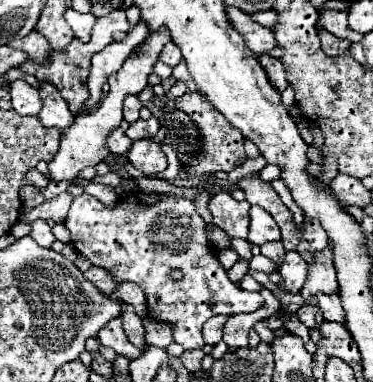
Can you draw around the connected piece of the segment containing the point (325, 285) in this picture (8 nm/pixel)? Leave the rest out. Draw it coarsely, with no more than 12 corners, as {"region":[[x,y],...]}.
{"region":[[331,241],[307,265],[303,299],[337,293]]}

